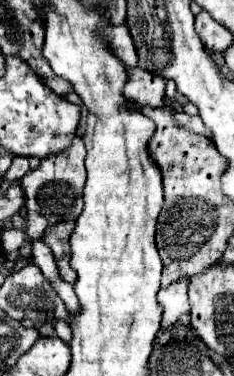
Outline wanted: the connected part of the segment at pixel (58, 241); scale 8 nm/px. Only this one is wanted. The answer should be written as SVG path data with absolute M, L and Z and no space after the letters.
M59 222L59 224L53 224L45 230L45 236L43 236L43 242L53 250L55 254L55 260L57 260L57 266L59 266L59 274L65 282L69 284L75 284L77 280L77 274L73 272L73 268L69 266L69 258L71 258L71 250L69 250L69 236L75 228L75 222Z

